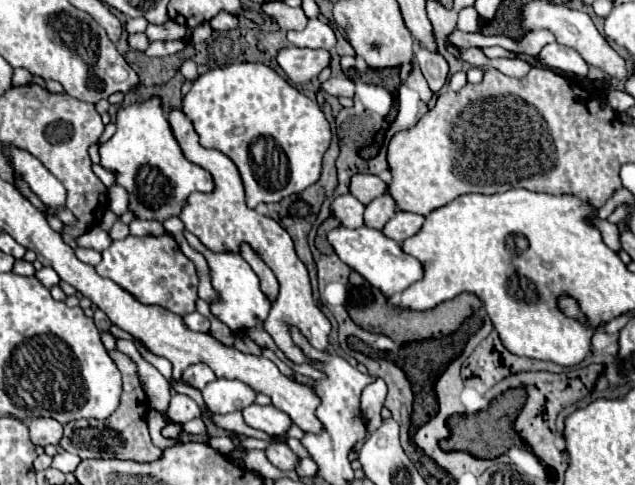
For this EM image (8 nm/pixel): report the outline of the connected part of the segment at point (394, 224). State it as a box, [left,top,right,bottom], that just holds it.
[383,212,423,244]

